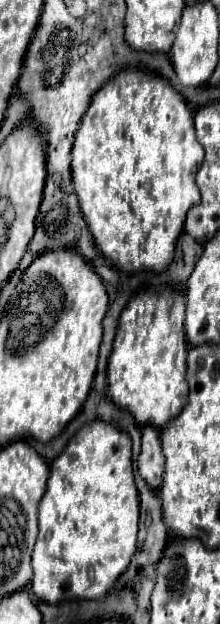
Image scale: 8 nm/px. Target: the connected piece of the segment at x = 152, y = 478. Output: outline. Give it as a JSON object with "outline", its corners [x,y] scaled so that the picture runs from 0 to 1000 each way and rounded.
{"outline":[[[700,684],[645,688],[645,720],[627,729],[627,758],[700,787],[736,777],[745,729],[736,729],[718,691]]]}

